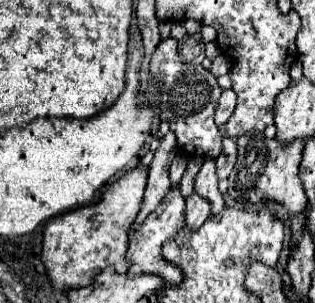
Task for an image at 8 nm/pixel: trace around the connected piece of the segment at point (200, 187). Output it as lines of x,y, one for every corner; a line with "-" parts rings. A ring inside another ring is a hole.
205,161
203,167
199,169
197,177
195,177
195,193
199,193
199,197
203,197
205,201
209,201
211,205
211,217
221,213
225,209
225,199
217,189
217,175
215,175
215,161

